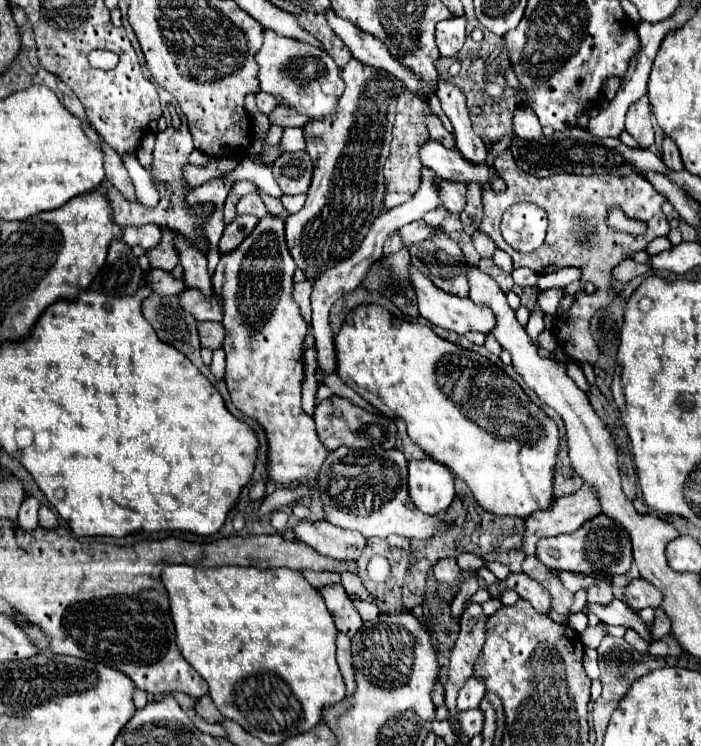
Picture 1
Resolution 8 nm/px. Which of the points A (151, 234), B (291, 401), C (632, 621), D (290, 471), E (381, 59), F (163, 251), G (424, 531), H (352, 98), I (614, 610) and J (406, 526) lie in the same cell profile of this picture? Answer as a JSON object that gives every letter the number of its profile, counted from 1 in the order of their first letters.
{"A":1,"B":2,"C":3,"D":2,"E":4,"F":5,"G":6,"H":7,"I":3,"J":6}

